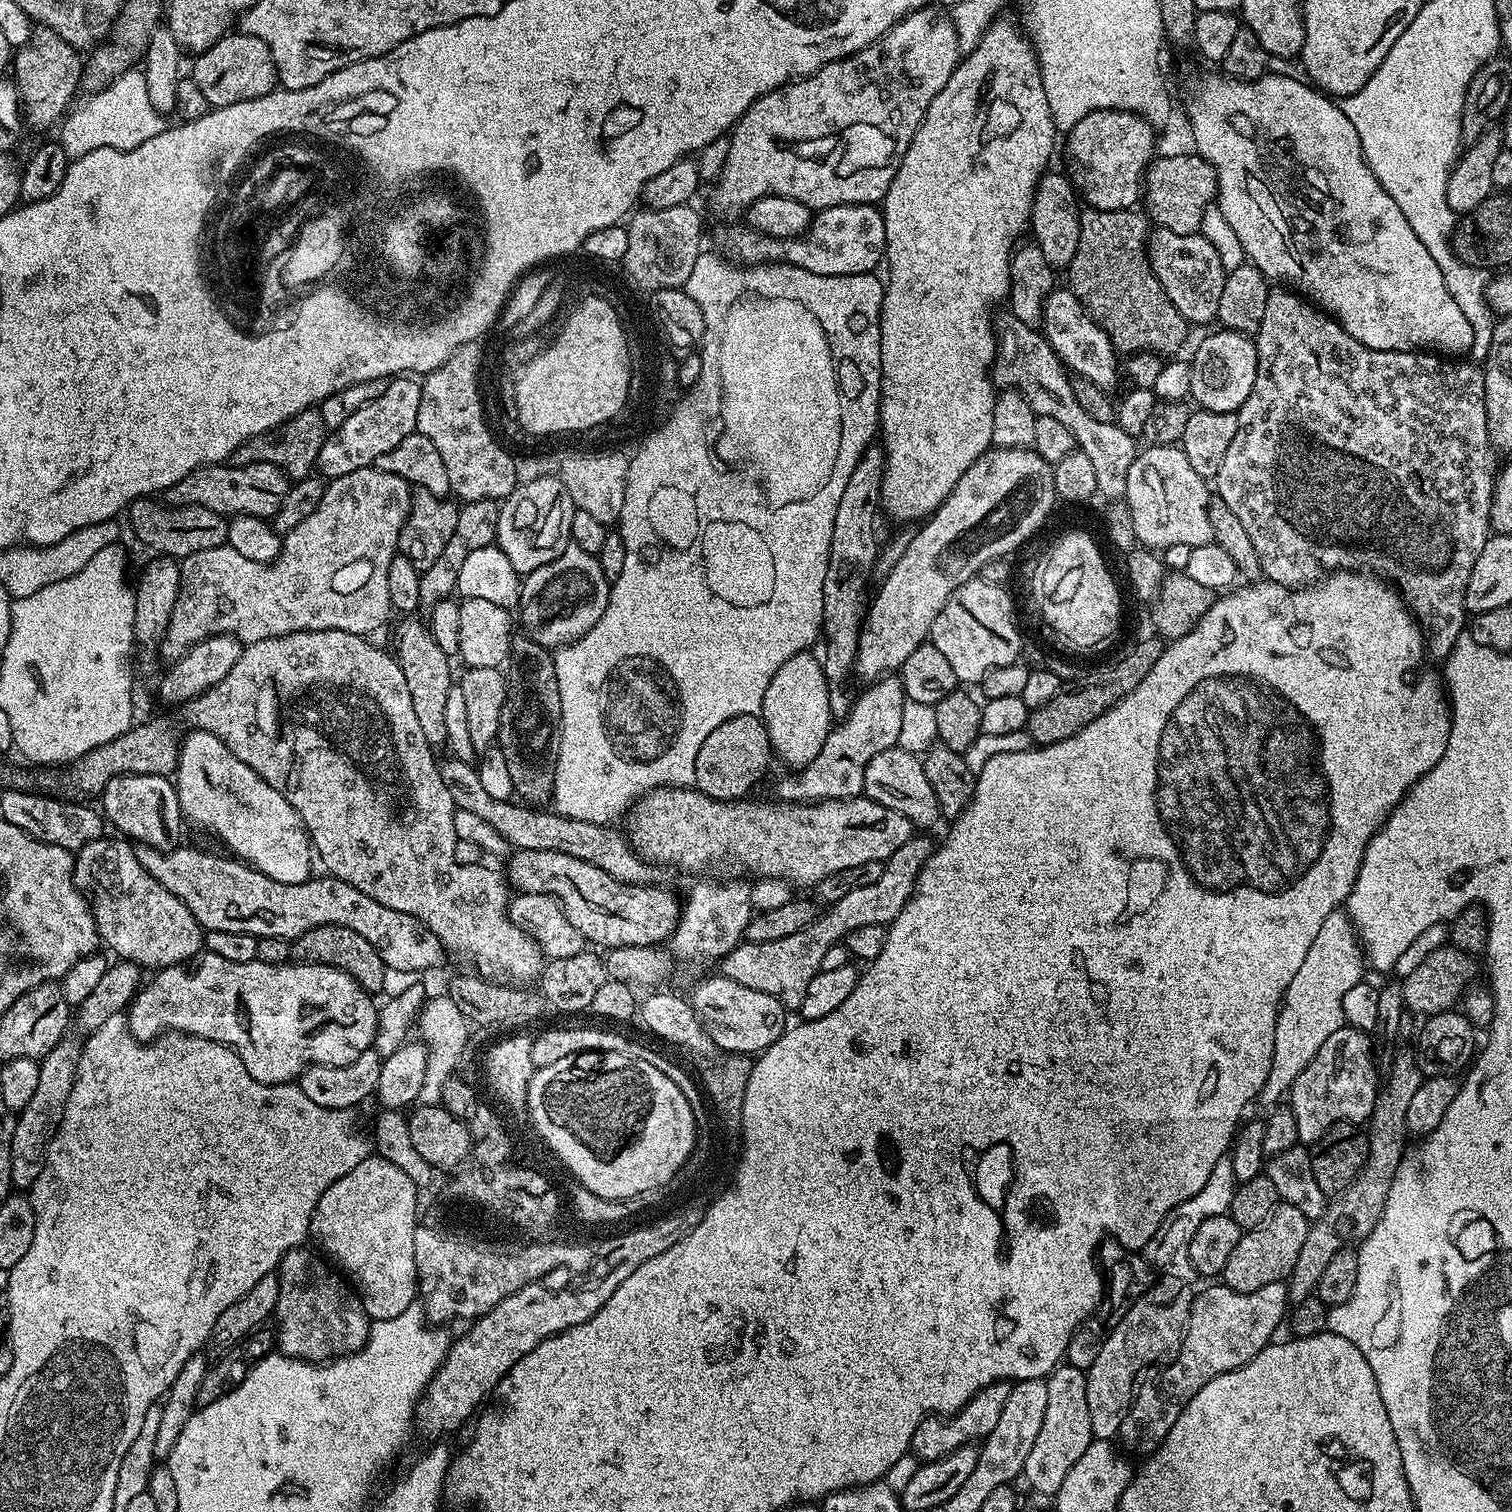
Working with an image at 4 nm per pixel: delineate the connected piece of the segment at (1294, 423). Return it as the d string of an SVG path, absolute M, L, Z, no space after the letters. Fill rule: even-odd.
M1272 290L1272 291L1269 291L1269 294L1268 294L1268 297L1267 297L1267 298L1266 298L1266 314L1265 314L1265 315L1264 315L1264 317L1263 317L1263 318L1262 318L1262 322L1261 322L1261 323L1260 323L1260 328L1259 328L1259 330L1258 330L1258 331L1257 331L1257 332L1255 332L1255 334L1254 334L1254 339L1255 339L1255 342L1256 342L1256 373L1255 373L1255 374L1254 374L1254 390L1250 390L1250 398L1246 398L1246 402L1242 402L1242 406L1241 406L1241 407L1240 407L1240 410L1239 410L1239 412L1237 412L1237 413L1236 413L1236 417L1237 417L1237 418L1238 418L1238 430L1237 430L1237 431L1236 431L1236 433L1235 433L1235 434L1234 434L1234 438L1233 438L1233 440L1231 440L1231 441L1230 441L1230 446L1229 446L1229 448L1227 448L1227 450L1226 450L1226 454L1225 454L1225 455L1224 455L1224 456L1223 456L1223 458L1222 458L1222 466L1218 466L1218 474L1217 474L1217 475L1216 475L1216 477L1215 477L1215 478L1214 478L1214 492L1215 492L1215 495L1216 495L1216 496L1217 496L1217 497L1218 497L1218 499L1220 499L1220 500L1221 500L1221 501L1222 501L1222 502L1226 502L1226 506L1230 506L1230 510L1231 510L1231 512L1233 512L1233 514L1234 514L1234 515L1235 515L1235 516L1237 516L1237 517L1238 517L1238 522L1242 522L1242 526L1243 526L1243 528L1244 528L1244 529L1245 529L1245 530L1246 530L1246 534L1247 534L1247 535L1248 535L1248 536L1249 536L1249 538L1250 538L1250 542L1254 542L1254 550L1258 550L1258 558L1259 558L1259 559L1260 559L1260 571L1261 571L1261 573L1263 573L1263 575L1264 575L1264 576L1265 576L1265 577L1267 577L1267 579L1269 579L1269 580L1273 580L1273 581L1274 581L1274 583L1275 583L1275 584L1281 584L1281 585L1282 585L1282 586L1286 586L1286 587L1287 587L1287 588L1303 588L1303 587L1304 587L1304 585L1306 585L1306 584L1314 584L1314 583L1316 583L1316 581L1317 581L1317 580L1319 580L1319 579L1321 579L1321 578L1323 578L1323 577L1325 577L1325 576L1327 576L1327 575L1329 575L1329 574L1331 574L1331 573L1333 573L1333 572L1339 572L1339 571L1341 571L1341 570L1347 570L1347 571L1350 571L1350 572L1362 572L1362 573L1368 573L1368 574L1371 574L1371 575L1372 575L1372 576L1373 576L1373 577L1376 577L1376 578L1383 578L1383 579L1384 579L1384 580L1385 580L1385 581L1388 581L1388 582L1391 582L1391 583L1392 583L1392 584L1393 584L1393 585L1395 585L1395 587L1396 587L1396 588L1397 588L1397 589L1398 589L1398 591L1399 591L1399 593L1400 593L1400 595L1401 595L1401 596L1403 596L1403 598L1404 598L1404 603L1405 603L1405 604L1407 604L1407 606L1408 606L1408 610L1409 610L1409 612L1411 612L1411 613L1412 613L1412 615L1413 615L1413 616L1415 616L1415 618L1416 618L1416 623L1417 623L1417 624L1419 624L1419 625L1420 625L1420 630L1421 630L1421 632L1423 632L1423 633L1424 633L1424 635L1425 635L1425 637L1426 637L1426 652L1427 652L1427 655L1428 655L1428 656L1429 656L1429 657L1431 657L1431 656L1433 656L1433 658L1434 658L1434 659L1436 659L1436 660L1437 660L1437 662L1443 662L1443 661L1445 661L1445 660L1447 660L1447 658L1448 658L1448 655L1449 655L1449 654L1450 654L1450 650L1451 650L1451 649L1452 649L1452 648L1453 648L1453 647L1454 647L1454 646L1455 646L1455 645L1456 645L1456 643L1458 643L1458 641L1459 641L1459 640L1460 640L1460 637L1461 637L1461 636L1463 636L1463 635L1465 635L1465 632L1466 632L1466 613L1465 613L1465 610L1464 610L1464 587L1465 587L1465 586L1466 586L1466 582L1467 582L1467 581L1468 581L1468 579L1469 579L1469 578L1470 578L1470 570L1474 570L1474 562L1478 562L1478 554L1482 554L1482 546L1486 546L1486 542L1487 542L1487 541L1488 541L1488 538L1489 538L1489 535L1490 535L1490 521L1489 521L1489 519L1488 519L1488 515L1489 515L1489 514L1490 514L1490 510L1491 510L1491 509L1492 509L1492 490L1493 490L1493 487L1494 487L1494 468L1493 468L1493 472L1492 472L1492 456L1493 456L1493 457L1494 457L1494 449L1493 449L1493 447L1492 447L1492 445L1491 445L1491 444L1489 444L1489 443L1488 443L1488 426L1487 426L1487 424L1486 424L1486 418L1487 418L1487 416L1486 416L1486 402L1485 402L1485 401L1484 401L1484 374L1483 374L1483 371L1481 371L1481 369L1480 369L1480 368L1479 368L1479 367L1477 367L1477 365L1476 365L1476 364L1475 364L1475 363L1472 363L1472 364L1473 364L1473 365L1472 365L1472 364L1460 364L1460 363L1464 363L1464 362L1457 362L1457 361L1456 361L1456 360L1455 360L1455 359L1452 359L1452 358L1441 358L1441 357L1440 357L1440 356L1439 356L1439 355L1436 355L1436 354L1429 354L1429 353L1428 353L1428 352L1427 352L1427 351L1424 351L1424 350L1417 350L1417 351L1415 351L1415 352L1387 352L1387 351L1386 351L1386 350L1374 350L1374 349L1373 349L1373 348L1371 348L1371 347L1370 347L1370 346L1362 346L1362 342L1358 342L1358 341L1357 341L1357 340L1355 340L1355 339L1354 339L1354 338L1350 338L1350 334L1346 334L1346 330L1345 330L1345 329L1344 329L1344 328L1343 328L1343 326L1341 326L1341 324L1340 324L1340 323L1339 323L1339 322L1337 322L1337 320L1334 320L1334 319L1332 319L1332 317L1331 317L1331 315L1329 315L1329 313L1327 313L1327 312L1322 312L1322 311L1320 311L1320 309L1319 309L1319 308L1317 308L1317 307L1316 307L1316 305L1315 305L1315 304L1313 304L1313 303L1311 303L1311 302L1309 302L1309 301L1307 301L1307 300L1305 300L1305 299L1304 299L1304 297L1303 297L1303 296L1301 296L1301 295L1299 295L1299 294L1297 294L1297 293L1296 293L1296 292L1295 292L1295 291L1292 291L1292 290L1280 290L1280 291L1284 291L1284 292L1276 292L1276 290Z

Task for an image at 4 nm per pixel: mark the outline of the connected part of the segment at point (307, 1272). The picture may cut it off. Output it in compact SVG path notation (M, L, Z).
M308 1246L292 1248L281 1258L278 1269L280 1293L274 1313L280 1329L275 1329L274 1340L283 1355L327 1362L337 1356L359 1352L368 1341L370 1321L359 1295L355 1291L348 1292L349 1285L333 1272Z

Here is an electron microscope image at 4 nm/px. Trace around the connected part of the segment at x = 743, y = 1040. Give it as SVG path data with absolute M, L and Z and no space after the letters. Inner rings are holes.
M719 974L702 981L690 995L690 1003L696 1015L710 1025L711 1043L726 1054L759 1054L786 1031L782 1001Z

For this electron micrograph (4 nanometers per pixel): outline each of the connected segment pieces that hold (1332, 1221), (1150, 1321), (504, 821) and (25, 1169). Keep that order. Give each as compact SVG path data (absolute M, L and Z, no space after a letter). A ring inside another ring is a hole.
M1415 1055L1400 1056L1392 1064L1388 1072L1388 1081L1383 1081L1376 1094L1376 1105L1370 1117L1372 1129L1367 1129L1368 1157L1364 1169L1354 1178L1350 1186L1335 1193L1327 1201L1327 1208L1309 1227L1306 1242L1302 1242L1302 1254L1298 1254L1298 1262L1294 1266L1288 1285L1288 1299L1295 1302L1304 1300L1315 1293L1320 1284L1322 1270L1326 1270L1326 1262L1334 1254L1345 1251L1349 1246L1359 1245L1378 1226L1378 1218L1382 1218L1386 1198L1390 1194L1390 1186L1396 1173L1401 1171L1400 1159L1404 1156L1404 1134L1407 1122L1407 1111L1410 1098L1422 1083L1422 1073Z
M1173 1276L1157 1279L1102 1342L1098 1358L1086 1369L1086 1406L1090 1406L1090 1426L1095 1439L1111 1441L1119 1433L1126 1414L1132 1409L1136 1375L1155 1360L1171 1357L1179 1348L1192 1309L1194 1292L1188 1287Z
M445 758L439 761L439 766L442 782L446 782L446 790L450 790L450 798L454 798L457 809L461 812L478 814L478 818L494 826L496 833L513 849L561 851L562 854L570 854L571 857L580 858L583 862L593 863L620 883L651 884L657 879L655 877L657 869L632 849L623 831L615 832L615 827L606 824L566 818L554 810L540 812L544 810L533 810L528 806L515 808L512 800L495 800L490 798L490 794L486 794L486 790L482 790L482 781L476 773L476 764Z
M65 1038L39 1061L38 1091L30 1098L30 1103L16 1116L16 1129L10 1150L10 1178L16 1190L31 1189L32 1183L42 1174L46 1154L54 1134L64 1117L66 1098L70 1098L70 1090L76 1081L76 1071L80 1062L82 1044L78 1039Z

